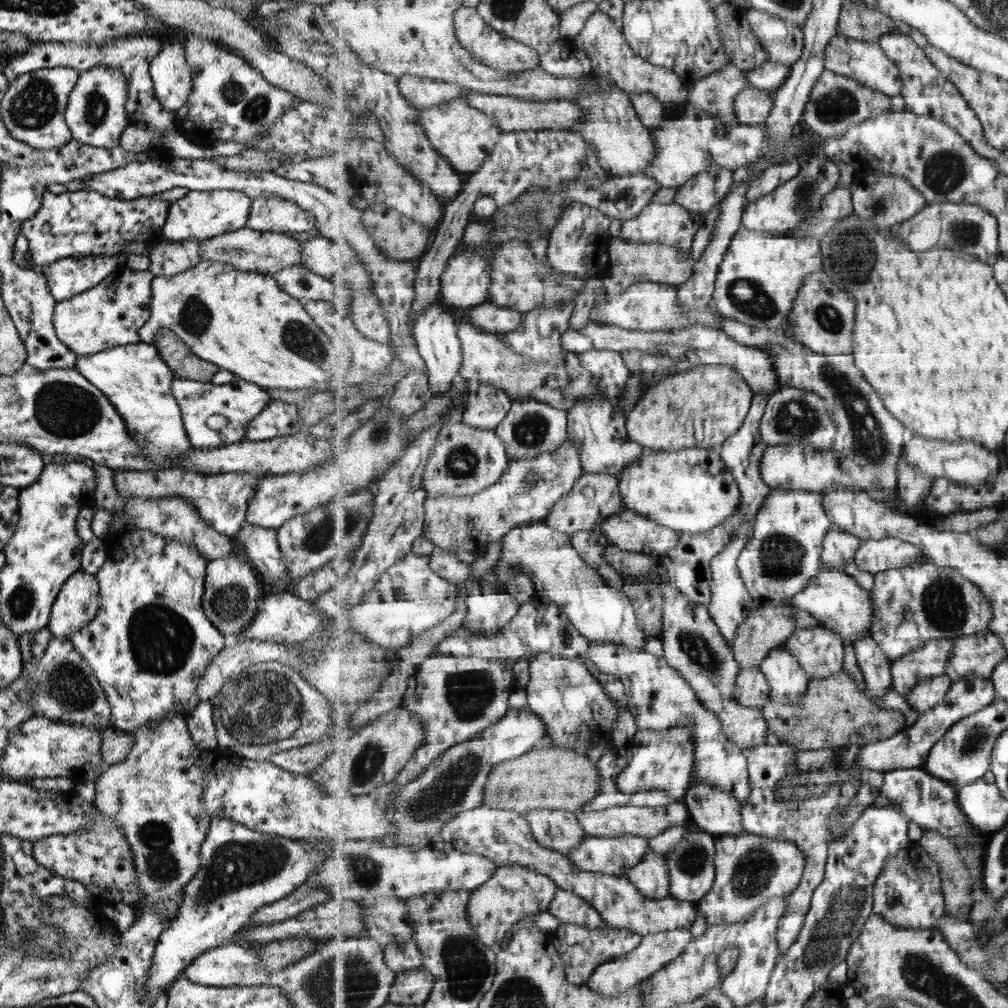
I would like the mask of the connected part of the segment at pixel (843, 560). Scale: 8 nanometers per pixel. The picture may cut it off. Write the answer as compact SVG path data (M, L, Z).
M833 524L826 534L822 554L823 565L830 570L846 572L846 566L854 560L857 551L862 547L862 541L855 533L840 530Z

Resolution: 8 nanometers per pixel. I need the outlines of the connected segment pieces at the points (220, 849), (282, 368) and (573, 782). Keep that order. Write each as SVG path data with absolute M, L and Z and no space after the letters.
M213 815L200 847L199 871L183 888L182 902L176 917L168 922L165 930L159 933L155 941L146 978L145 990L148 1002L152 1003L161 991L167 990L172 980L181 977L183 970L199 956L199 953L226 944L231 936L246 924L255 909L289 896L297 886L305 883L307 873L313 872L329 856L328 850L328 841L293 840L254 832L241 824L227 820L227 817Z
M201 259L195 266L192 266L190 269L185 269L183 272L175 274L172 277L151 278L149 288L149 316L139 327L139 330L137 330L137 337L139 337L140 342L151 345L159 329L167 328L173 331L175 336L178 336L197 358L211 362L215 364L218 369L231 372L235 379L241 382L245 381L250 384L255 384L261 389L289 388L289 390L299 390L299 388L317 388L319 394L323 395L323 391L326 389L328 383L331 382L331 378L337 378L337 372L345 372L345 378L347 378L347 372L351 372L351 366L353 366L353 359L355 358L353 357L353 353L351 353L351 346L347 345L347 343L345 343L345 345L331 343L331 341L327 339L327 336L321 332L321 329L311 320L311 317L303 310L301 301L285 294L285 292L278 287L273 275L264 275L253 271L243 272L235 270L231 265L219 261Z
M559 746L535 748L526 755L506 760L491 771L483 805L526 814L532 810L555 809L576 813L600 791L600 772L583 752Z

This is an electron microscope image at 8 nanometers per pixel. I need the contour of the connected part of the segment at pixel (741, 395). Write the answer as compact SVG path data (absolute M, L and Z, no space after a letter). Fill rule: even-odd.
M699 364L683 368L667 379L653 385L642 396L637 406L629 413L626 428L632 441L643 445L647 450L675 452L683 449L718 448L730 436L743 427L753 406L754 390L745 378L729 364Z

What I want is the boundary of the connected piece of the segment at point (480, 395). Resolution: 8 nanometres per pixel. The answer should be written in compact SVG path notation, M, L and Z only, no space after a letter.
M481 382L468 401L462 422L483 430L496 430L512 408L512 398L489 382Z

